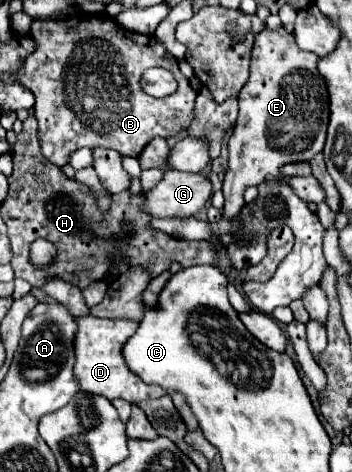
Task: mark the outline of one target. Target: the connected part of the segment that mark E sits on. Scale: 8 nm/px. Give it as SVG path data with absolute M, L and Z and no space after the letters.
M283 26L273 32L263 30L255 36L251 76L239 92L239 118L229 140L229 170L223 180L223 218L233 220L241 212L245 188L273 178L285 164L311 160L311 156L323 150L329 122L329 94L317 72L317 60L319 56L301 50L293 34Z

